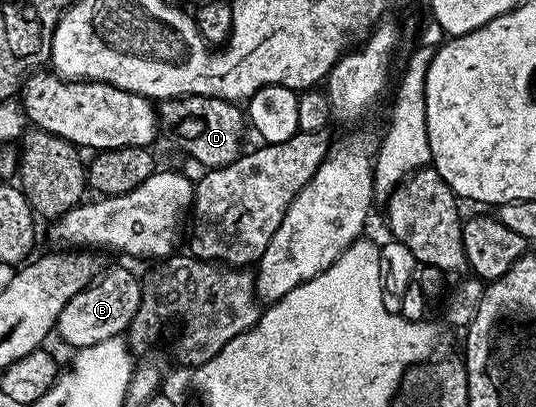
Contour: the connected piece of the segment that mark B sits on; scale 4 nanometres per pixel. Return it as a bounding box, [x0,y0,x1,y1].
[55,266,142,348]

